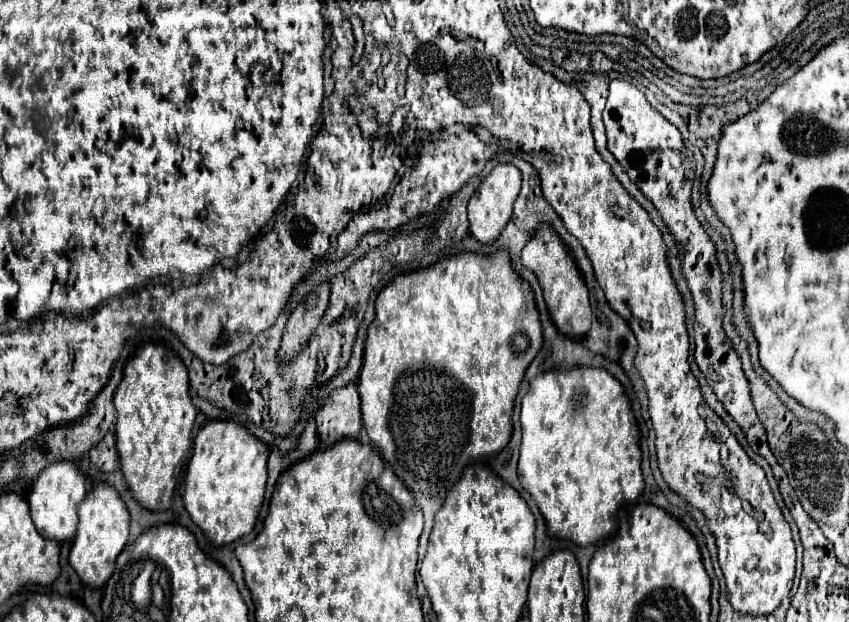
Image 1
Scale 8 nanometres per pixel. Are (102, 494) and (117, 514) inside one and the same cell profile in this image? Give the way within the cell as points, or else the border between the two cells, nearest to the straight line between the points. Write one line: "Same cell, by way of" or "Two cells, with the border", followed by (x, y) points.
Same cell, by way of (118, 513)

